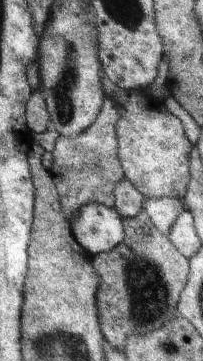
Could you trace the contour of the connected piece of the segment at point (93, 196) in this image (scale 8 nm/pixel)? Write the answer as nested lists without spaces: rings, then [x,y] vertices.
[[[110,98],[101,104],[97,119],[76,136],[59,135],[52,151],[53,167],[50,169],[56,185],[62,212],[71,221],[73,213],[81,206],[100,203],[114,207],[113,188],[124,177],[118,158],[117,123],[121,119],[116,106]]]

